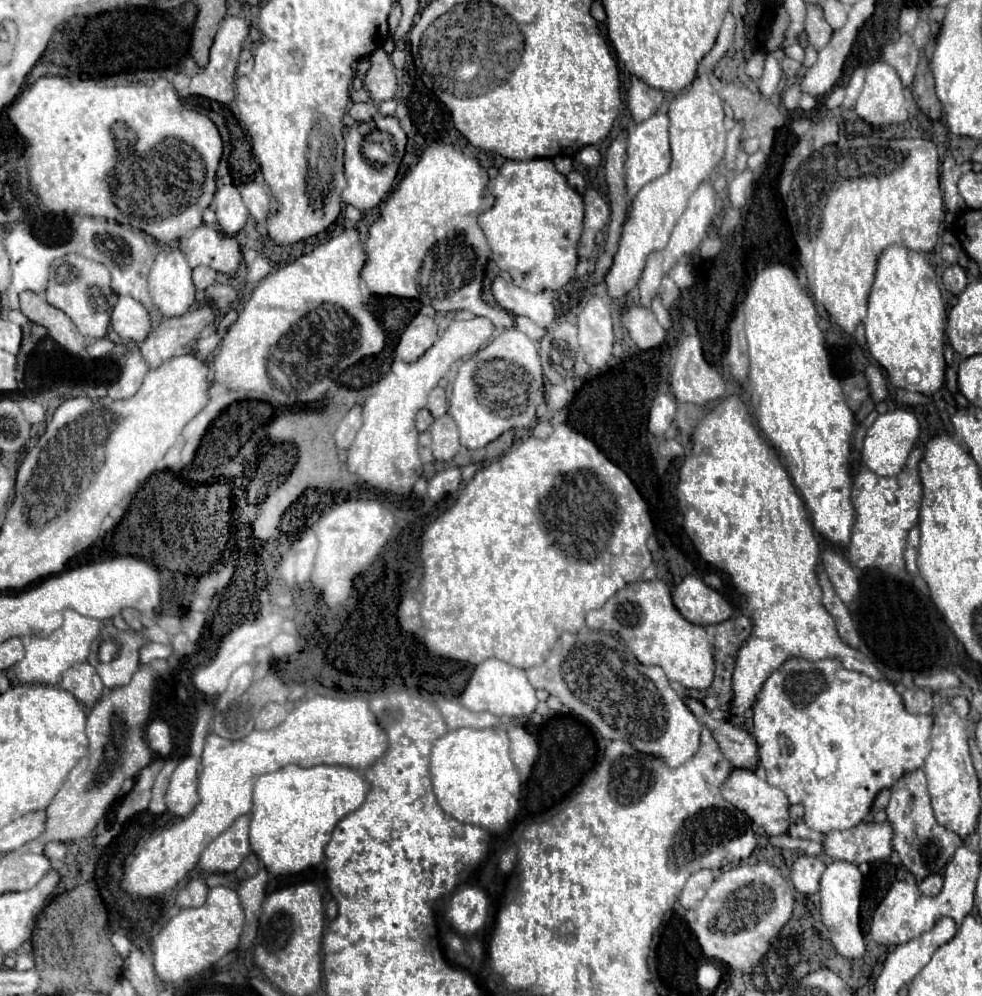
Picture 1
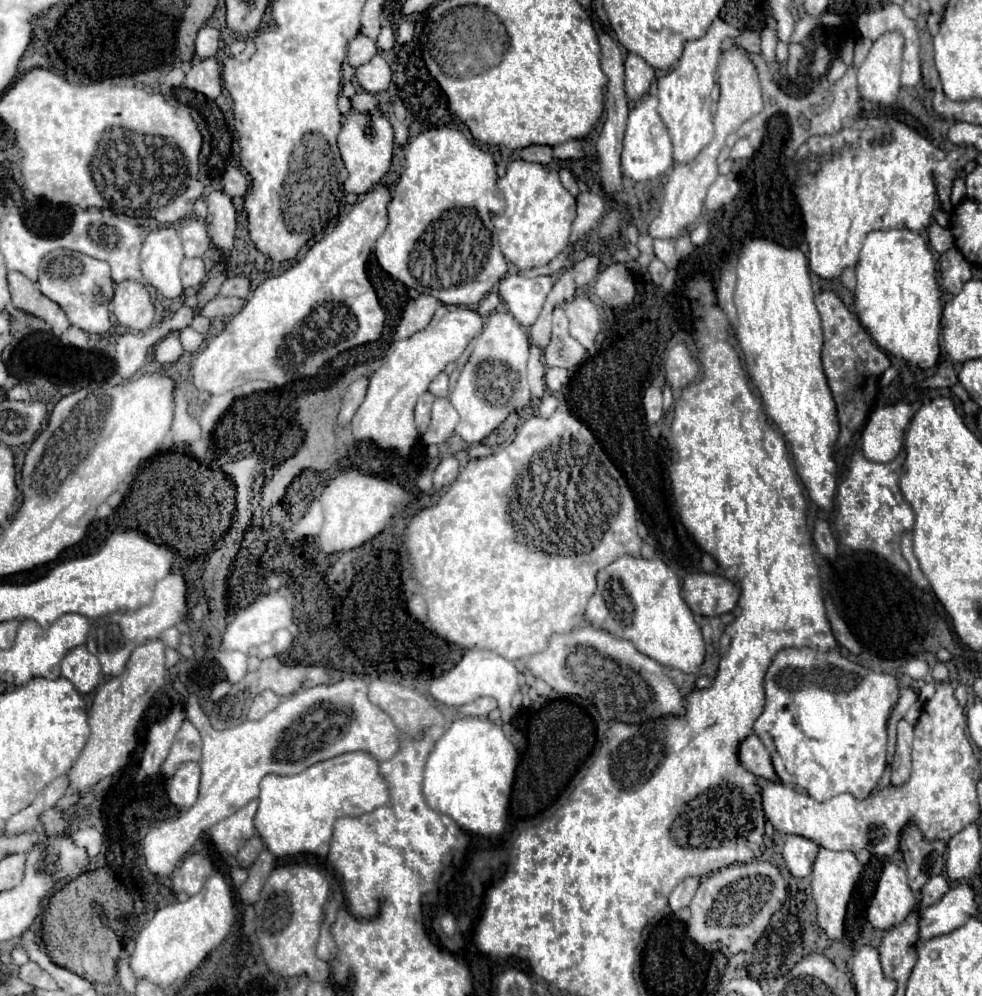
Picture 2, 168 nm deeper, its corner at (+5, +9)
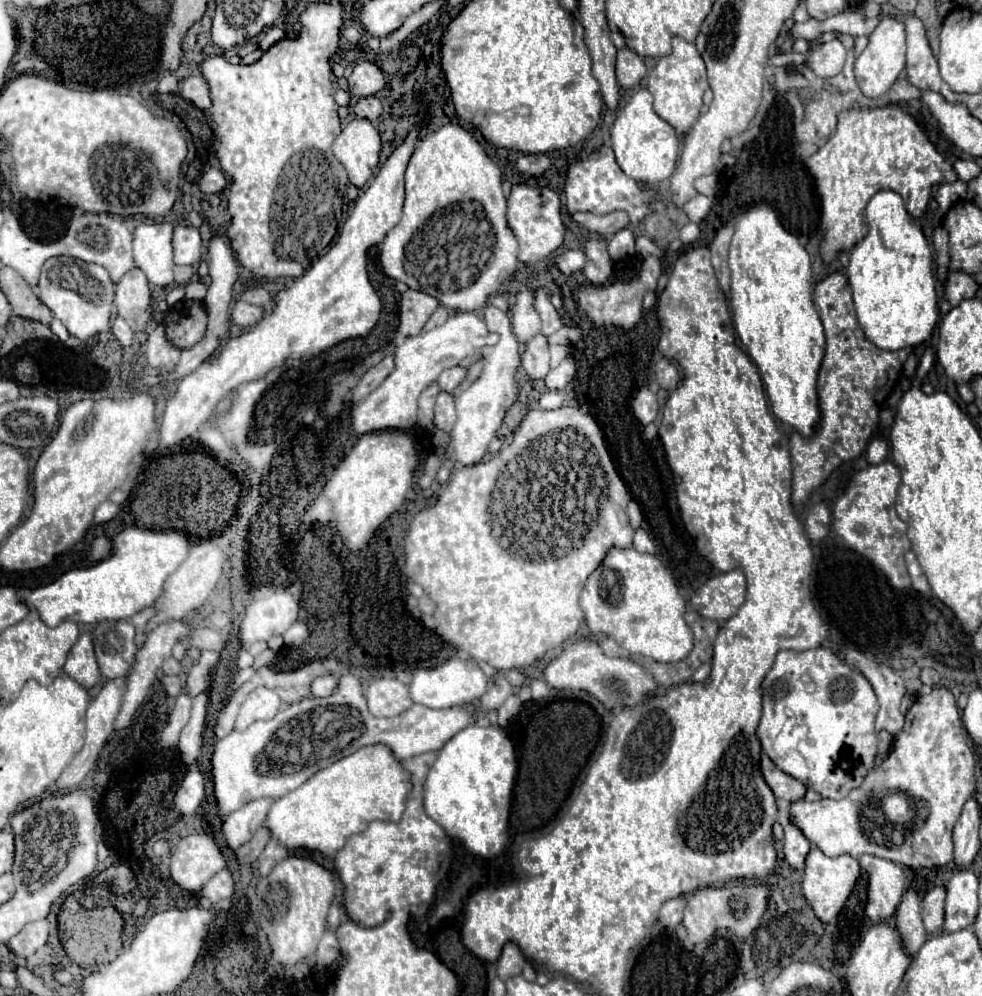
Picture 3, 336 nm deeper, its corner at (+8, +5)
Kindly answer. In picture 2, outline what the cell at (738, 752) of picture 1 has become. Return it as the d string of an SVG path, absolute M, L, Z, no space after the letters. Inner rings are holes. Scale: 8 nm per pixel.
M754 732L740 742L738 760L752 774L756 774L760 778L776 780L776 774L774 774L774 768L772 768L772 762L770 762L770 754Z

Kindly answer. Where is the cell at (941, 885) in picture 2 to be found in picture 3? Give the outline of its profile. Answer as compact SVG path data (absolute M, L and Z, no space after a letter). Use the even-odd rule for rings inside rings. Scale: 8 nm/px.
M931 888L921 902L921 918L923 926L929 934L941 932L945 916L945 888Z

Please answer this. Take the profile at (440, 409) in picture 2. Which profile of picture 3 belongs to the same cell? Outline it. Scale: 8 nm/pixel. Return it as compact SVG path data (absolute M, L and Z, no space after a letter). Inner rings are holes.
M439 392L435 402L435 426L443 432L451 432L455 420L457 420L457 410L453 402L453 394Z

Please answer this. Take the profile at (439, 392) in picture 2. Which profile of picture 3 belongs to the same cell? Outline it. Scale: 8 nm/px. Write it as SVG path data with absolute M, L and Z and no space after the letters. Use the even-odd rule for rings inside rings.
M453 366L453 368L447 368L447 370L443 370L441 374L439 374L439 386L441 386L441 390L443 392L453 392L459 384L461 384L461 380L467 376L467 368L463 368L463 366Z

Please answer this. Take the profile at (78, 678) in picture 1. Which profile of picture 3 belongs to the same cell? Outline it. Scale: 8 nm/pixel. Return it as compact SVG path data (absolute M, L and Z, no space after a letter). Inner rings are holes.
M91 634L79 636L75 646L69 650L69 656L67 656L63 670L85 688L91 688L99 682L99 666L95 660Z

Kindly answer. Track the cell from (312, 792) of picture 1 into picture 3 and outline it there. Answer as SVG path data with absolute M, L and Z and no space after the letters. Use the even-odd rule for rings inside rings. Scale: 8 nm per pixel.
M373 744L319 770L303 786L279 798L271 806L265 826L289 850L319 850L333 858L349 836L363 832L373 820L397 822L405 810L409 792L411 780L401 760L393 756L389 746Z

